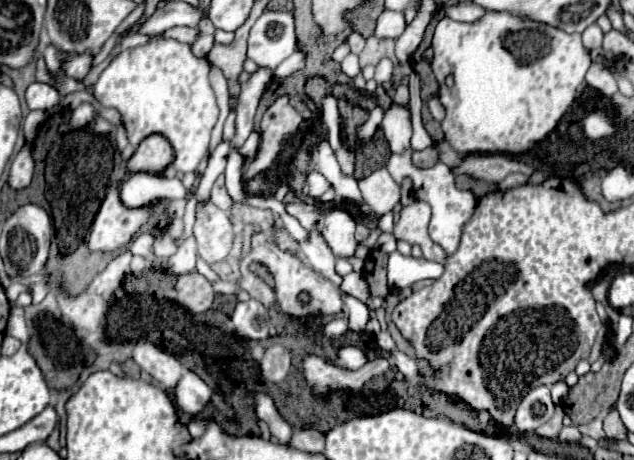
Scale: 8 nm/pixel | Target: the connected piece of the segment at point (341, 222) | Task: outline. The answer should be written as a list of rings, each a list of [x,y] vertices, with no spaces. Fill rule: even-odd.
[[[331,209],[331,211],[325,211],[323,215],[325,215],[325,227],[323,227],[321,235],[325,237],[325,241],[331,247],[333,255],[339,257],[339,259],[349,261],[351,267],[353,267],[353,271],[361,273],[363,271],[363,259],[357,257],[357,241],[353,237],[353,233],[355,233],[355,219],[345,209]]]

